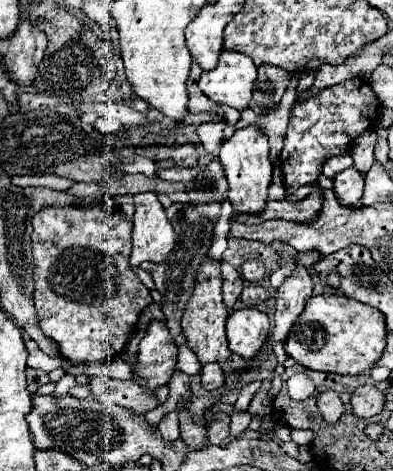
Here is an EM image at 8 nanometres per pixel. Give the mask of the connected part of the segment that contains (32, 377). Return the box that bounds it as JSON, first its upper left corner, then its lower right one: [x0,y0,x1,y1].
[26,369,50,394]

